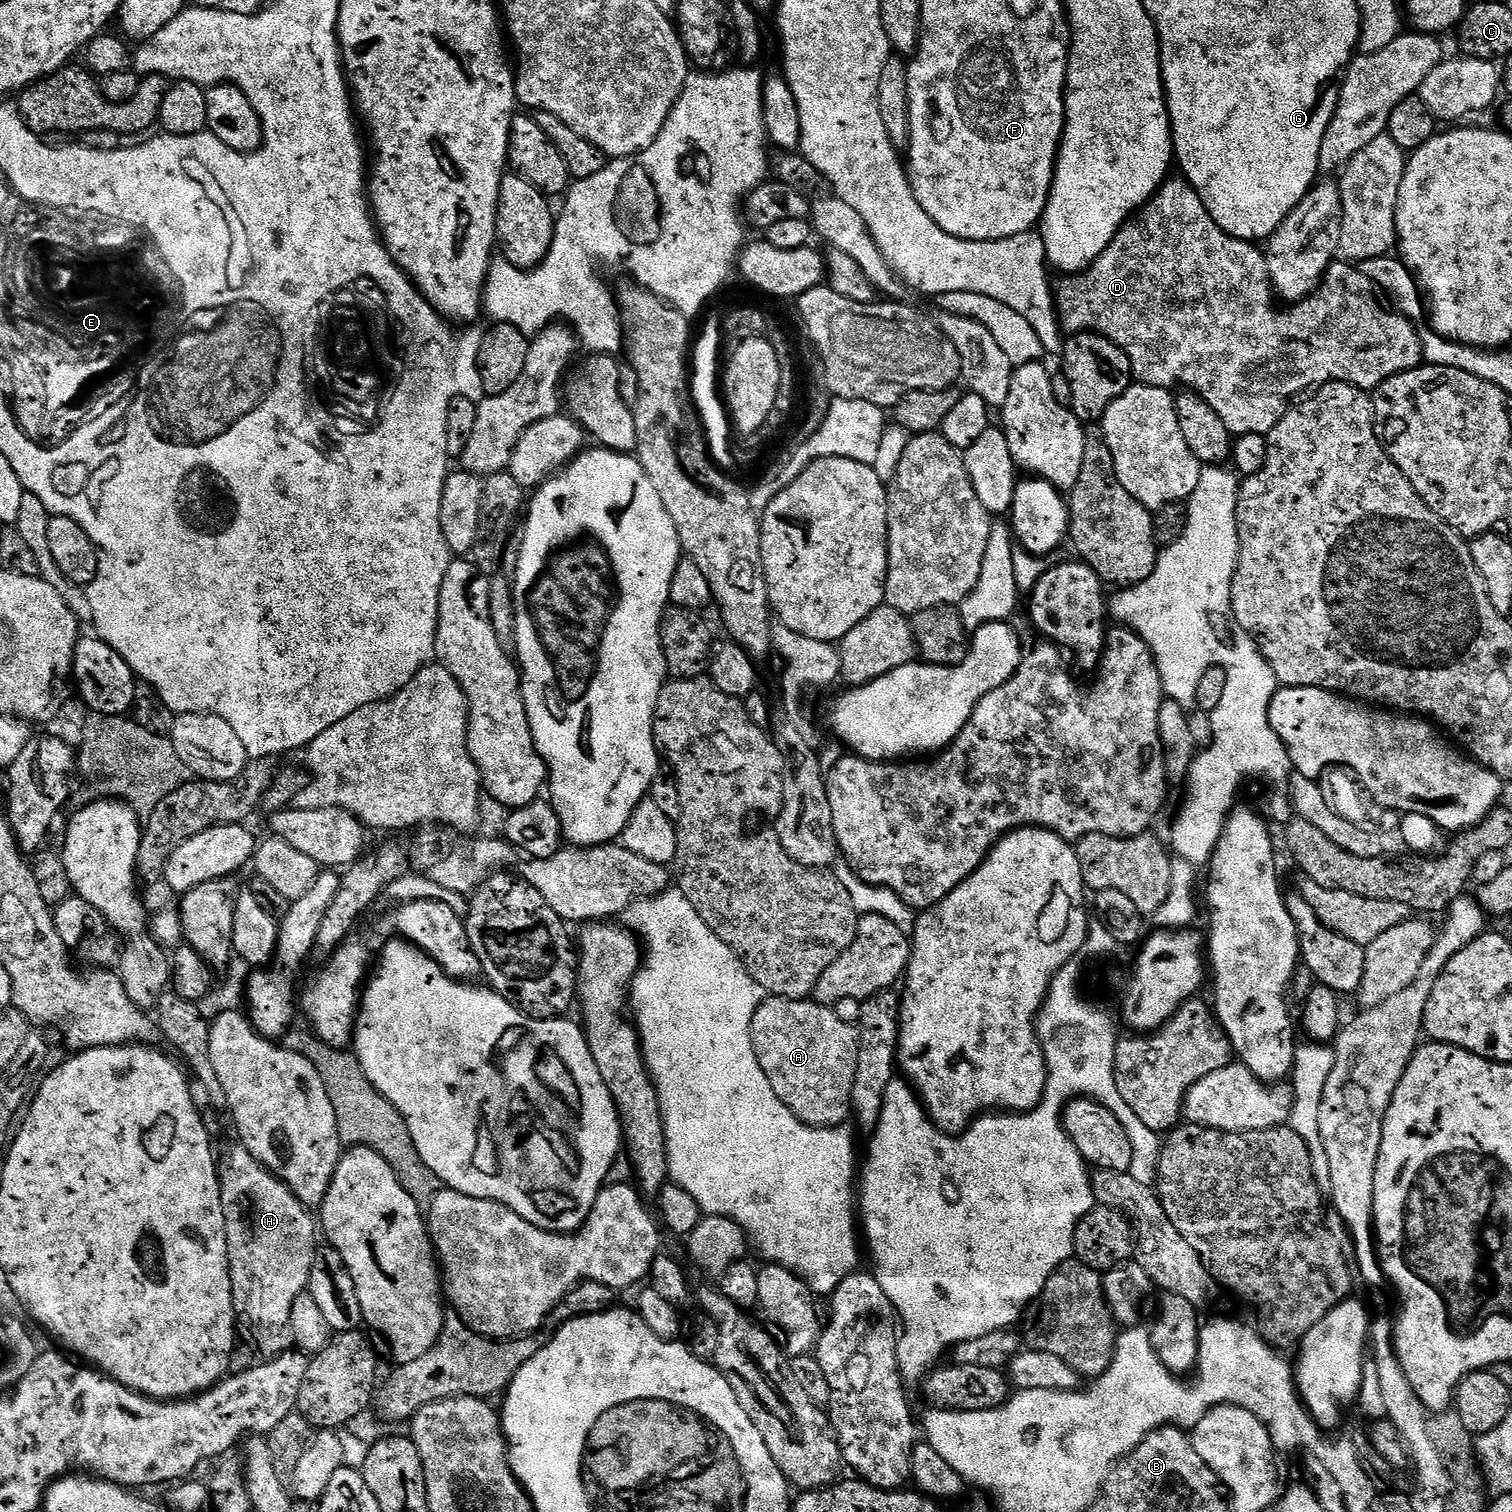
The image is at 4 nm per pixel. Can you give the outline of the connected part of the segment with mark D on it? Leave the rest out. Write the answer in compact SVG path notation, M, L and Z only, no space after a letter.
M1169 178L1160 185L1155 196L1144 207L1120 227L1110 246L1102 250L1102 254L1087 272L1068 274L1060 278L1060 281L1058 279L1055 281L1054 299L1060 317L1060 326L1065 333L1097 332L1098 335L1114 342L1114 346L1121 348L1126 358L1130 358L1132 378L1137 384L1149 384L1155 388L1169 390L1183 386L1189 392L1197 392L1214 410L1214 414L1218 414L1218 418L1226 422L1233 437L1267 434L1271 428L1278 426L1280 419L1288 412L1290 402L1303 397L1309 390L1327 386L1334 380L1340 380L1343 384L1350 384L1354 388L1373 390L1386 378L1397 376L1399 372L1409 372L1411 368L1421 367L1420 334L1417 325L1412 325L1406 317L1399 316L1396 312L1384 312L1376 285L1370 278L1366 278L1366 274L1360 272L1359 267L1347 262L1331 263L1320 284L1317 285L1316 291L1304 300L1293 303L1288 308L1289 312L1279 312L1276 309L1278 300L1266 270L1265 253L1253 241L1239 240L1226 235L1214 222L1214 218L1210 218L1202 198L1198 198L1198 194L1190 187L1188 181L1183 178L1177 180Z

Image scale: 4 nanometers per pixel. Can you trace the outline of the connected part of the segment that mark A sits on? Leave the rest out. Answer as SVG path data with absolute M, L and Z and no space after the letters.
M768 996L754 1014L752 1023L754 1054L774 1086L774 1094L798 1117L812 1128L834 1128L849 1119L852 1110L854 1073L858 1070L859 1030L857 1025L842 1022L832 1006L817 1004L815 999L791 1000L785 996Z

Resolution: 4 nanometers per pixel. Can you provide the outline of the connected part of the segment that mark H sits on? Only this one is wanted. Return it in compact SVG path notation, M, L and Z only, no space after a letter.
M239 1142L233 1144L233 1148L226 1149L219 1157L218 1171L220 1174L220 1193L222 1194L222 1214L226 1218L228 1269L230 1270L230 1282L232 1283L234 1310L236 1311L236 1327L239 1335L247 1338L261 1357L271 1358L273 1356L280 1356L293 1347L290 1326L291 1310L293 1309L294 1300L303 1292L308 1291L308 1280L312 1277L312 1263L318 1251L318 1243L316 1244L316 1236L318 1240L318 1224L314 1219L313 1213L312 1216L308 1213L311 1212L309 1205L303 1204L276 1175L270 1170L266 1170L266 1166L262 1166L262 1162L258 1162L258 1160L254 1158L254 1154L250 1154L250 1150L246 1150L243 1144Z

